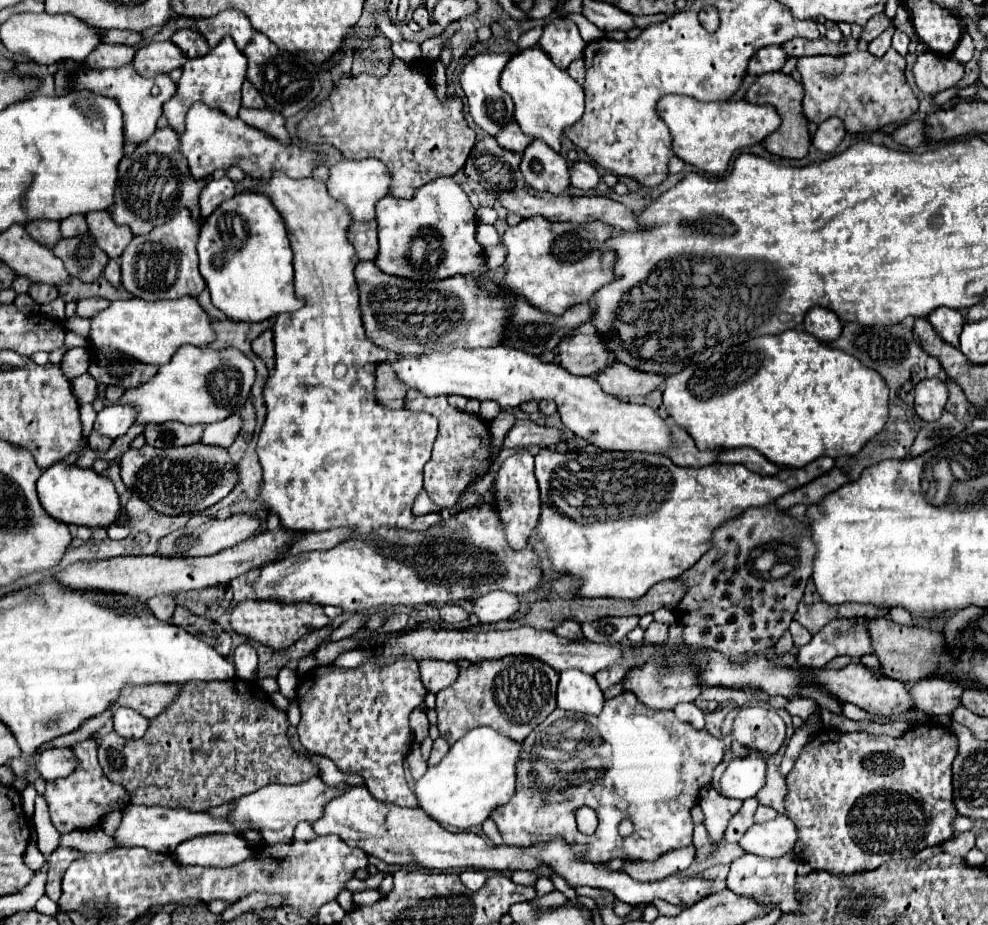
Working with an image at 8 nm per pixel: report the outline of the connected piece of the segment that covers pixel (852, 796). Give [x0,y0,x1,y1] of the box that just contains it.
[786,724,958,874]

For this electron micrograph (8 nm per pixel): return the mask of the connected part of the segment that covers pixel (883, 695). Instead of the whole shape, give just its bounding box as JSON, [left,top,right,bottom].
[816,662,912,716]

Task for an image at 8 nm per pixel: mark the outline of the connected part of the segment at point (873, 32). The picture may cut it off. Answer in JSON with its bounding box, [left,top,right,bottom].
[864,14,894,42]

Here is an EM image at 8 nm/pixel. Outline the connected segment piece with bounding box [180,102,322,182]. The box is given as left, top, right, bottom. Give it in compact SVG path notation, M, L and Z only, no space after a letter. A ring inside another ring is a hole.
M202 102L192 104L186 116L186 132L180 136L180 152L186 156L190 172L196 180L210 176L214 170L238 166L252 180L268 182L274 170L286 172L290 178L308 178L322 164L322 156L296 144L280 144L276 138L244 124L240 118L228 118L220 110L212 110Z

